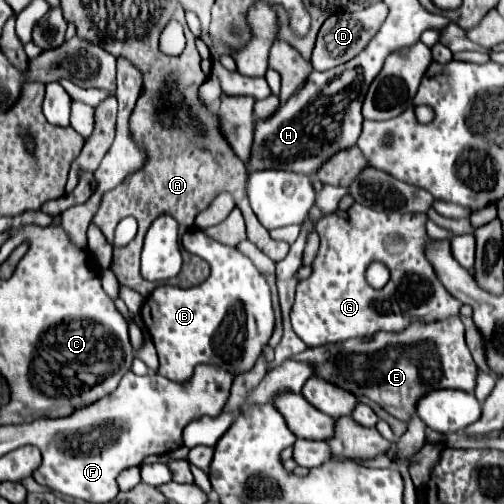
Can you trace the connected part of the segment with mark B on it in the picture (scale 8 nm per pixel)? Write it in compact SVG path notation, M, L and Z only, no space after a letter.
M190 229L182 237L182 247L210 265L210 277L190 289L156 287L144 301L140 315L158 351L158 373L176 383L186 383L196 365L216 365L232 375L248 373L274 331L272 293L264 275L250 259L242 259L236 247L206 243L202 229Z

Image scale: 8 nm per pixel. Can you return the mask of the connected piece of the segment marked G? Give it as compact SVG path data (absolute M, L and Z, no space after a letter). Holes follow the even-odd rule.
M354 203L348 211L350 219L346 221L344 217L332 213L324 215L316 223L316 231L320 235L320 251L318 257L312 265L312 275L308 279L302 279L296 285L296 301L292 307L292 327L296 335L308 345L308 347L320 347L326 343L338 343L346 341L352 337L372 337L378 331L390 331L390 333L402 333L408 329L412 323L422 321L422 323L434 323L442 321L448 317L454 317L460 313L462 303L454 299L444 285L440 283L438 275L434 273L432 263L426 257L426 249L430 245L430 237L426 233L426 213L378 213L370 207ZM370 261L382 261L390 269L390 281L386 283L384 289L372 289L366 279L366 267Z

